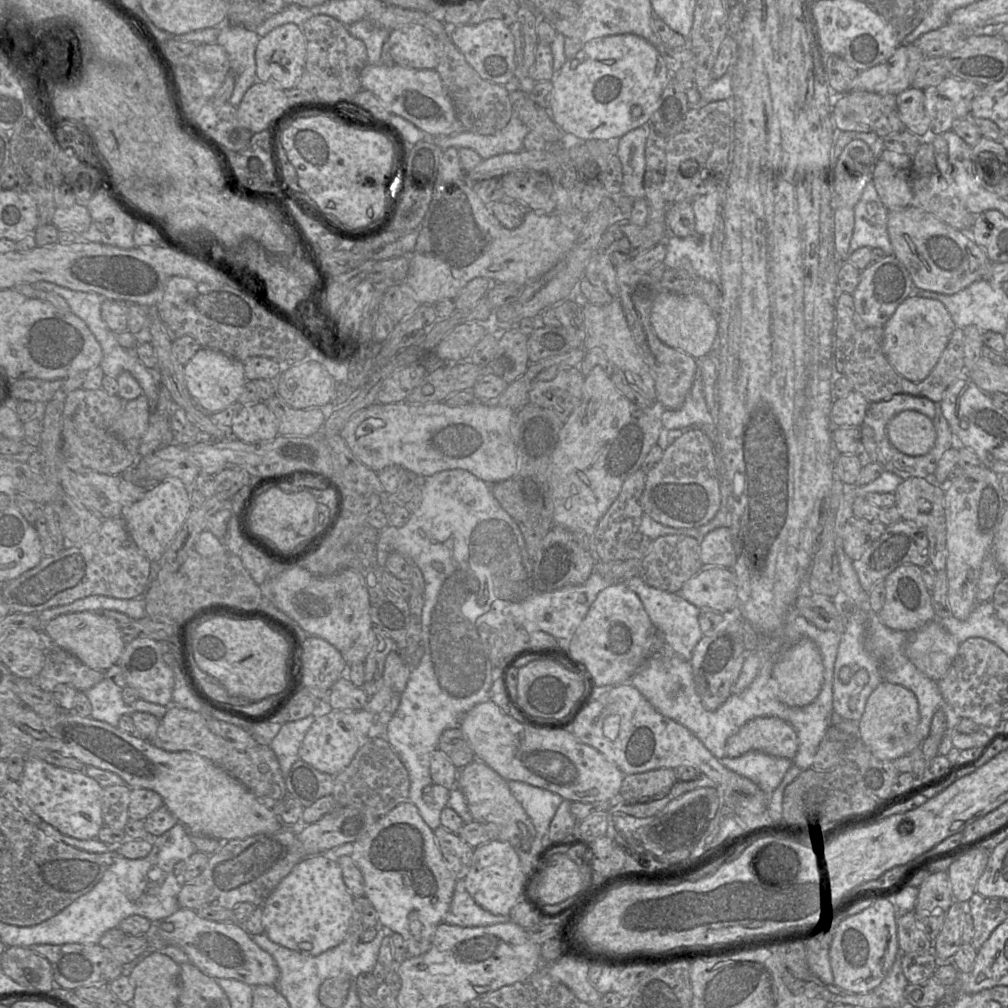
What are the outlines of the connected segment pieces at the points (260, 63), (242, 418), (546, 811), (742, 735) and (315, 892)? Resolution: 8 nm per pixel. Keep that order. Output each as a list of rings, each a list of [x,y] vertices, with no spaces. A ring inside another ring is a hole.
[[[288,23],[276,27],[261,37],[257,44],[255,63],[258,80],[282,90],[294,88],[305,67],[306,49],[306,38],[300,26]]]
[[[265,402],[243,405],[233,418],[229,436],[245,443],[260,443],[278,436],[277,420]]]
[[[508,781],[508,786],[530,817],[539,836],[543,838],[564,799],[557,793],[522,781]]]
[[[758,717],[744,724],[726,743],[726,756],[763,752],[793,760],[798,751],[795,729],[777,717]]]
[[[324,855],[305,857],[261,906],[264,934],[274,943],[290,950],[318,956],[345,940],[353,899],[337,861]]]

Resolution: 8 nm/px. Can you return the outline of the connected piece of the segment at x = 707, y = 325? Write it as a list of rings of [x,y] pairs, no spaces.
[[[662,290],[654,301],[650,320],[655,334],[663,343],[695,359],[701,359],[711,353],[719,333],[716,314],[703,298],[697,295],[679,295]]]

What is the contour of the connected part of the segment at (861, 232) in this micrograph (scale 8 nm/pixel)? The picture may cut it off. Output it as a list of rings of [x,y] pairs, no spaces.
[[[869,182],[854,208],[854,230],[849,245],[849,254],[860,247],[880,248],[887,255],[893,254],[887,220],[889,210],[881,202],[873,182]]]

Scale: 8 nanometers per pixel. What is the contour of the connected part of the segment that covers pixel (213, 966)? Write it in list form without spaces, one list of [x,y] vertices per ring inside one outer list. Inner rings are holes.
[[[179,908],[155,923],[152,932],[167,944],[182,949],[190,963],[214,979],[235,979],[252,987],[274,986],[279,969],[272,956],[261,949],[239,923],[214,922],[199,917],[195,910]]]

